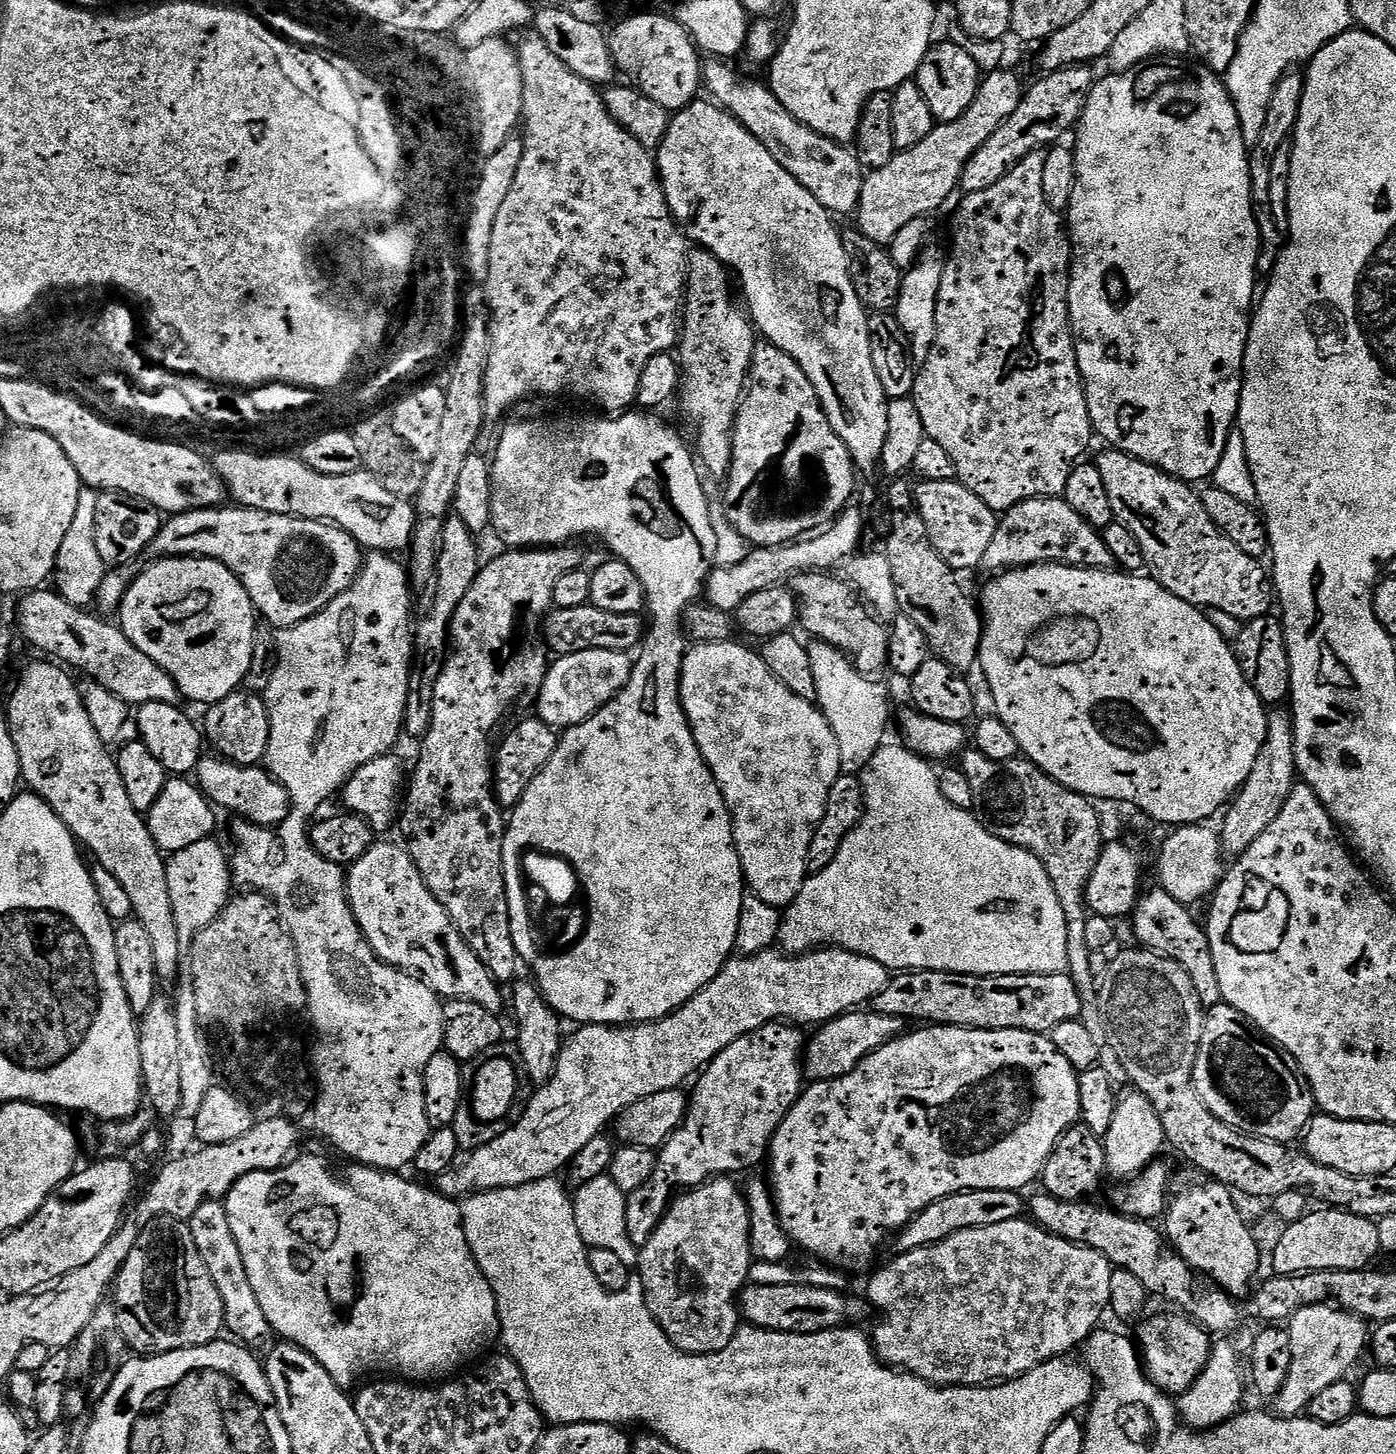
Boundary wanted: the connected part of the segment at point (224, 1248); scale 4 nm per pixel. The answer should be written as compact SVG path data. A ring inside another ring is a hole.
M208 1200L198 1206L198 1210L194 1210L194 1214L186 1222L186 1232L190 1237L191 1247L192 1244L196 1247L195 1255L206 1262L206 1270L210 1270L214 1286L218 1286L218 1294L222 1294L225 1329L229 1333L232 1331L231 1335L239 1343L260 1350L268 1339L273 1339L274 1333L270 1322L266 1322L266 1314L262 1314L262 1306L258 1302L258 1294L254 1294L254 1286L250 1286L250 1274L246 1274L246 1262L242 1262L242 1250L238 1250L238 1242L234 1242L234 1230L230 1230L230 1218L223 1203Z

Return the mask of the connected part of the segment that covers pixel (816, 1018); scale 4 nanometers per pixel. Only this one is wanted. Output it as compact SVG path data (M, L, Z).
M821 946L811 952L803 954L785 954L780 950L767 950L757 953L754 956L746 956L743 958L729 959L724 968L704 987L698 994L694 994L694 998L690 998L676 1012L671 1012L669 1016L664 1016L661 1020L651 1020L649 1024L634 1024L631 1026L613 1026L610 1024L586 1024L577 1027L576 1033L573 1036L569 1035L564 1041L564 1045L560 1047L560 1057L556 1063L556 1069L548 1083L537 1087L536 1093L532 1096L532 1101L528 1104L528 1109L524 1112L524 1117L515 1125L514 1123L508 1127L506 1132L500 1137L494 1138L492 1142L487 1142L480 1149L473 1151L468 1161L461 1166L453 1166L448 1171L441 1173L435 1177L435 1187L444 1196L453 1198L467 1198L478 1192L489 1192L490 1190L498 1190L499 1188L521 1188L530 1182L538 1182L539 1180L547 1180L555 1177L557 1174L563 1173L569 1167L572 1159L579 1153L584 1146L589 1146L590 1142L598 1135L605 1131L604 1127L611 1125L616 1117L620 1115L622 1110L626 1110L626 1106L634 1106L634 1102L638 1102L642 1098L650 1098L654 1094L662 1094L662 1090L670 1090L671 1088L680 1088L683 1085L683 1080L691 1081L701 1070L708 1067L708 1064L718 1054L722 1054L722 1050L726 1050L726 1046L730 1046L734 1042L738 1042L738 1038L742 1038L751 1032L757 1032L762 1026L773 1022L787 1022L793 1026L805 1026L804 1024L812 1024L811 1026L819 1026L827 1024L833 1020L835 1016L843 1016L845 1012L863 1009L865 1006L871 1005L878 994L882 994L882 990L886 990L890 979L889 969L882 966L882 962L874 962L874 958L866 958L860 954L848 952L845 948L837 948L835 946Z

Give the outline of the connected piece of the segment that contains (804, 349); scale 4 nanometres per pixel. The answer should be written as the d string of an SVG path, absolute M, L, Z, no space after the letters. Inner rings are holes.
M697 98L687 104L681 112L675 113L671 117L665 137L662 138L659 147L655 149L654 155L660 188L664 191L664 200L668 203L668 209L672 211L673 218L680 225L681 232L693 245L705 248L718 262L724 264L728 272L734 274L736 280L740 279L740 288L744 291L745 302L748 303L746 312L757 333L767 343L790 354L790 358L794 358L794 362L803 370L804 376L820 400L822 410L826 414L834 434L838 434L838 438L842 438L846 450L852 455L853 465L861 473L874 471L880 464L880 455L886 442L888 400L882 390L882 382L878 382L878 374L874 370L872 361L870 334L868 333L870 316L858 298L858 294L854 294L854 286L848 273L848 255L844 249L844 237L841 229L838 230L832 225L833 217L820 205L818 198L814 198L814 194L810 194L810 190L802 187L794 177L786 174L786 170L782 170L782 166L778 166L778 162L774 162L770 150L766 150L766 146L762 146L762 142L758 142L758 138L754 138L754 134L747 132L730 113L707 99Z

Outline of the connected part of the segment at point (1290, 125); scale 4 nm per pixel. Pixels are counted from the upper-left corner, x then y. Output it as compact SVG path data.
M1293 70L1284 76L1274 94L1270 98L1270 106L1266 110L1266 123L1262 126L1262 138L1251 145L1248 165L1250 166L1250 182L1252 183L1252 207L1256 209L1256 221L1262 233L1263 247L1260 249L1259 271L1264 274L1271 273L1276 265L1276 259L1282 251L1282 232L1276 223L1272 207L1270 206L1270 166L1278 146L1289 143L1290 137L1296 130L1298 114L1302 110L1302 94L1304 93L1304 76Z

